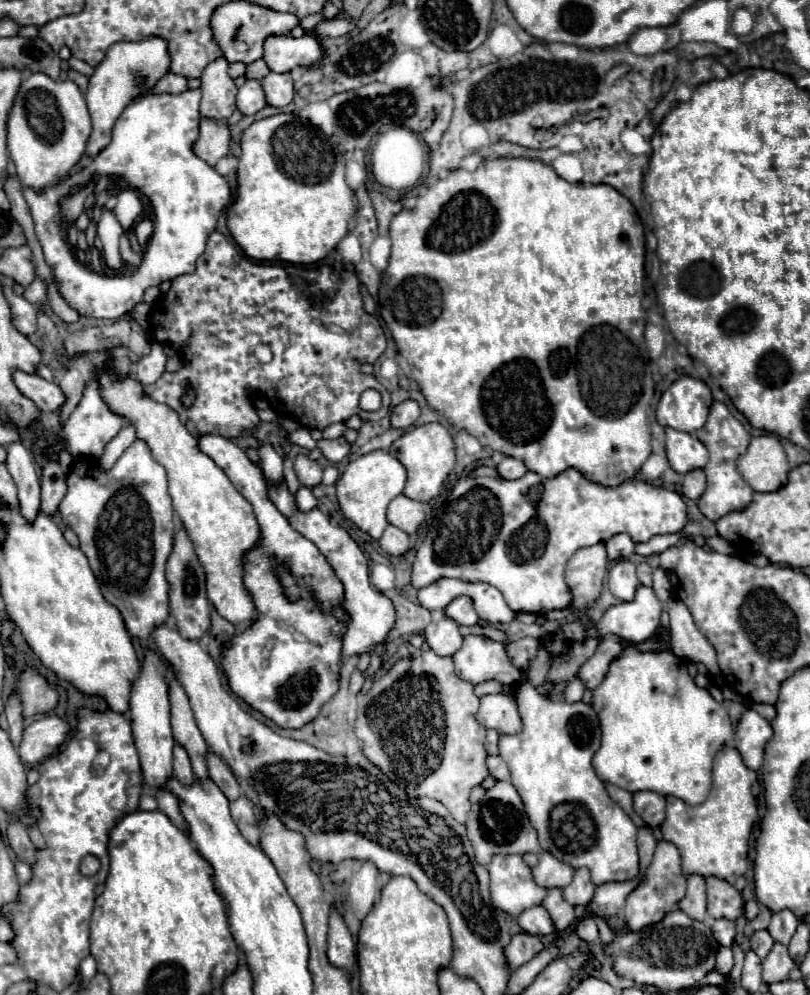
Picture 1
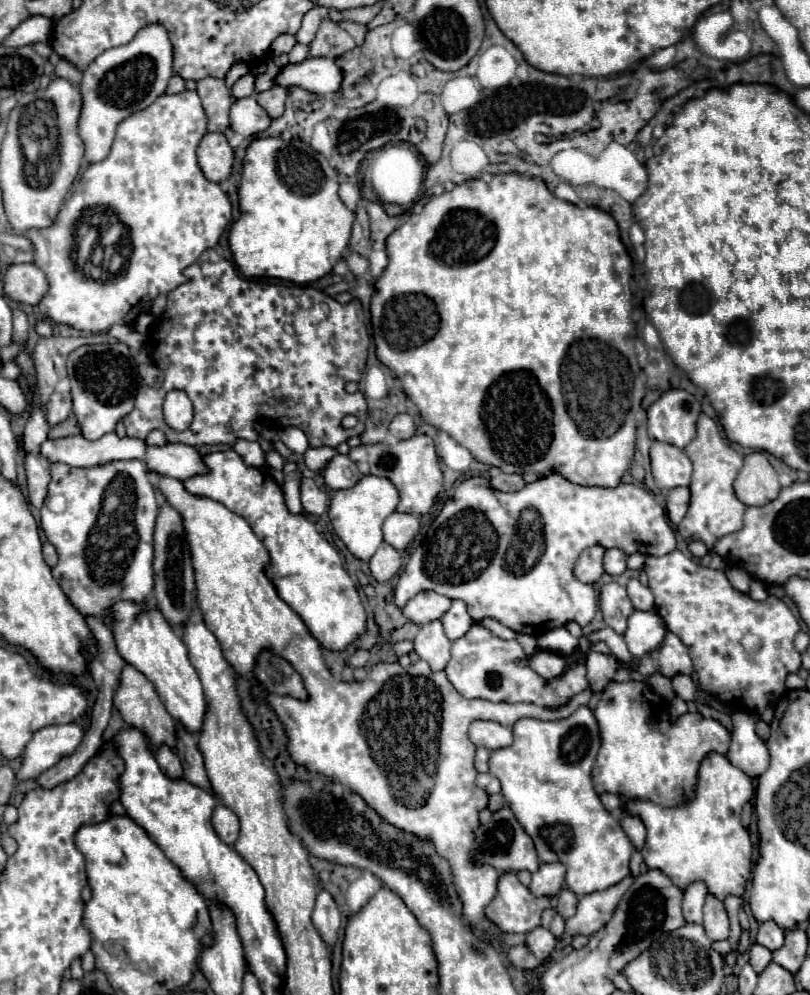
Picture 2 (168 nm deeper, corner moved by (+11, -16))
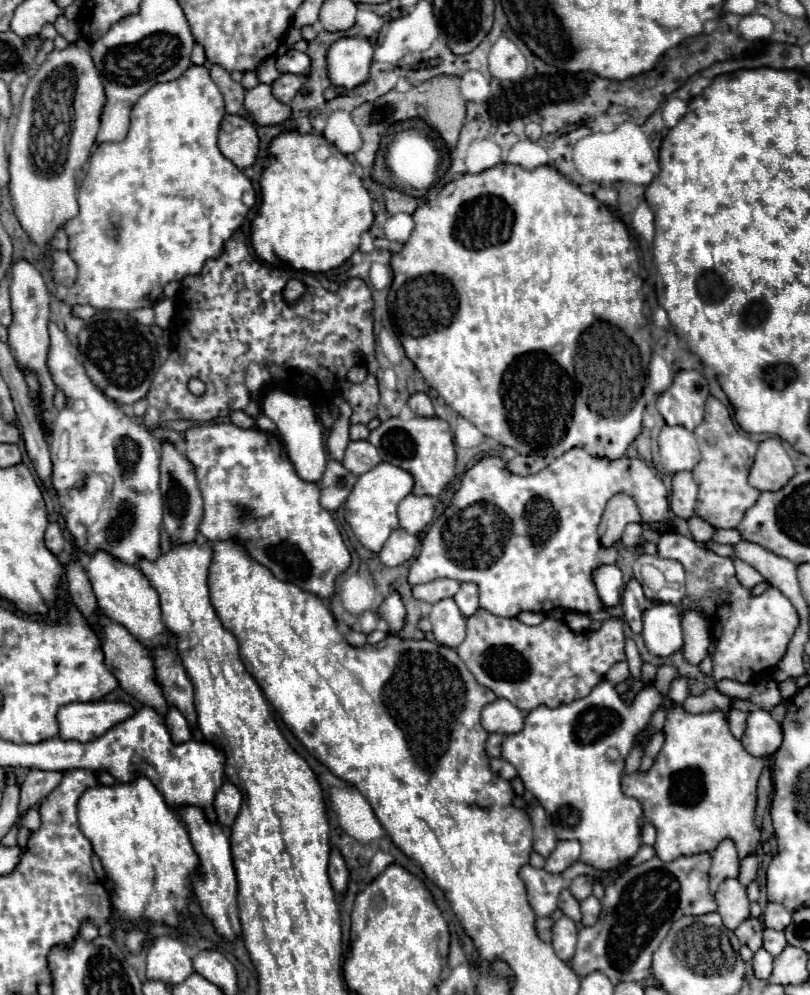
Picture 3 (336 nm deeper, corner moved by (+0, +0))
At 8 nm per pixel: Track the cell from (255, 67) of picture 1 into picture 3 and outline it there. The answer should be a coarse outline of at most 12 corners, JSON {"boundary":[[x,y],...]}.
{"boundary":[[289,50],[277,58],[277,68],[307,74],[311,60],[305,52]]}

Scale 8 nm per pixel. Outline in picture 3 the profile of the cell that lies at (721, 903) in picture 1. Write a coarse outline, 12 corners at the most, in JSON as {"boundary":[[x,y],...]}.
{"boundary":[[737,878],[723,880],[717,912],[729,930],[749,918],[745,886]]}

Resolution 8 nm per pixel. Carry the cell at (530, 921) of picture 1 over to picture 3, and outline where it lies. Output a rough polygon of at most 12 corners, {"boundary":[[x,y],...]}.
{"boundary":[[561,916],[553,926],[553,948],[569,962],[575,954],[577,924]]}

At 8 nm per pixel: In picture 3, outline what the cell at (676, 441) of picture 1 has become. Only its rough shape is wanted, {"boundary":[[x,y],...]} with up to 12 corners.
{"boundary":[[663,426],[659,456],[667,472],[693,470],[699,444],[681,426]]}

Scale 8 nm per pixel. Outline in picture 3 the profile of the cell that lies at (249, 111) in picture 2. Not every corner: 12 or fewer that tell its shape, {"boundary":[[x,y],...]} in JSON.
{"boundary":[[267,84],[245,92],[245,106],[259,126],[283,124],[291,108]]}

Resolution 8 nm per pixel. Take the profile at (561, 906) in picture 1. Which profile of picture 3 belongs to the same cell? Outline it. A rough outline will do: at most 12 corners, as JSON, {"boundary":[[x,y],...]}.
{"boundary":[[569,890],[559,896],[559,908],[573,922],[581,922],[579,902]]}

